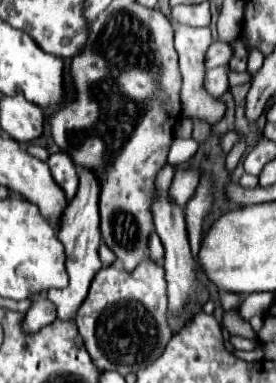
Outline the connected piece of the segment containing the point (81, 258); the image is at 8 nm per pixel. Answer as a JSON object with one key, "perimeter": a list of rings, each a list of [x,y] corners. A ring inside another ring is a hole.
{"perimeter":[[[85,168],[79,174],[79,190],[77,190],[75,198],[69,202],[69,206],[65,208],[57,236],[65,246],[65,256],[67,256],[65,266],[67,266],[67,274],[69,274],[69,286],[61,288],[61,290],[49,290],[49,300],[57,306],[57,316],[67,320],[81,306],[81,302],[87,296],[87,290],[89,290],[93,276],[97,274],[97,270],[101,270],[101,260],[97,254],[97,248],[101,244],[99,188],[97,188],[97,178],[93,176],[93,172],[85,172]]]}

